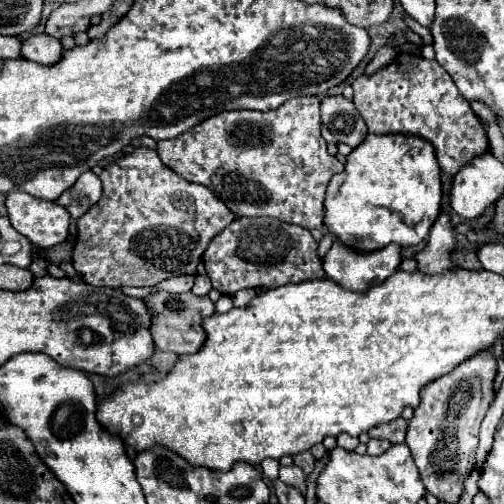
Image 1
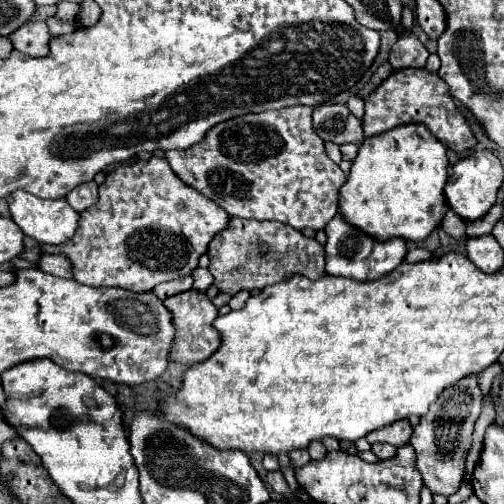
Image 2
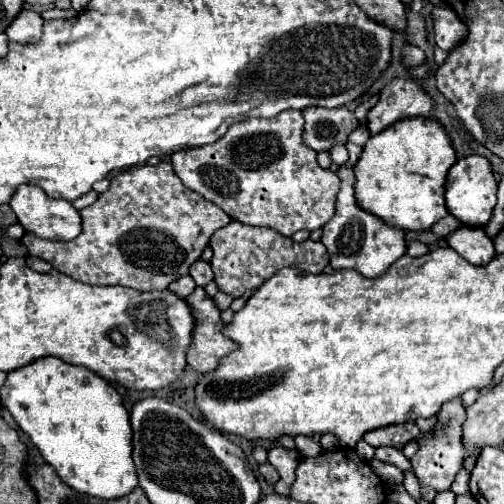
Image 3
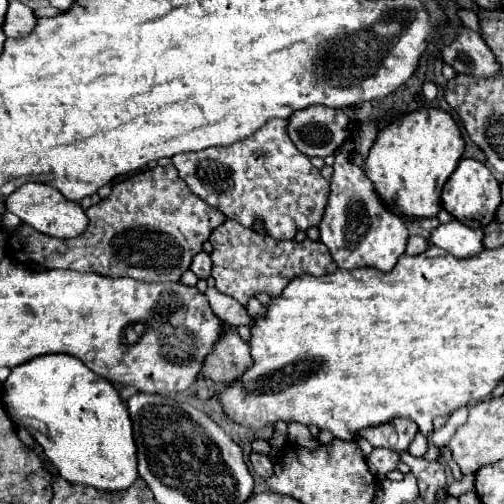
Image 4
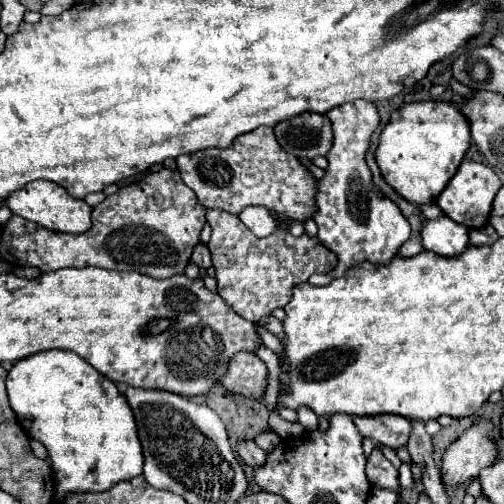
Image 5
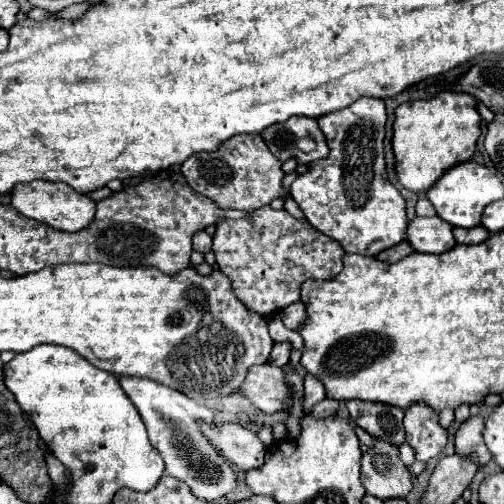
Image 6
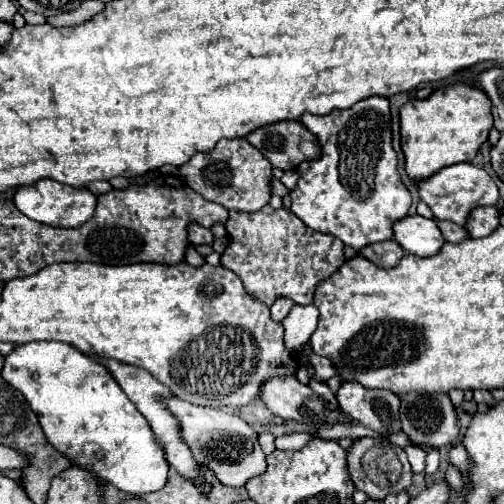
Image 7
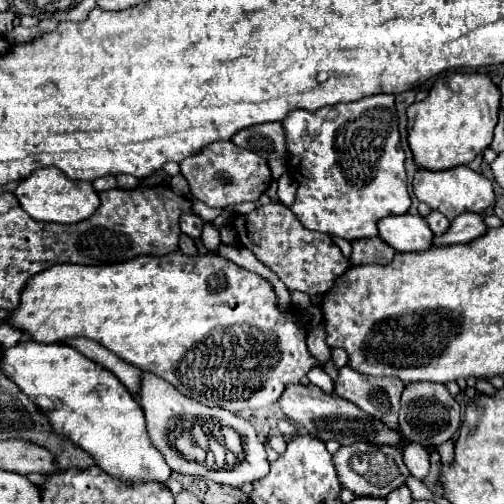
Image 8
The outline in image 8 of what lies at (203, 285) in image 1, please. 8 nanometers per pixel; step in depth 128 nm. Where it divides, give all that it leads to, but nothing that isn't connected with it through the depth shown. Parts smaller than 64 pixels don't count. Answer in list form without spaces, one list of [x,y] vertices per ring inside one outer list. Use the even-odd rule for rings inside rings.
[[[186,212],[182,218],[180,218],[180,228],[186,236],[190,236],[192,240],[200,238],[202,234],[202,226],[204,226],[204,220],[192,212]]]

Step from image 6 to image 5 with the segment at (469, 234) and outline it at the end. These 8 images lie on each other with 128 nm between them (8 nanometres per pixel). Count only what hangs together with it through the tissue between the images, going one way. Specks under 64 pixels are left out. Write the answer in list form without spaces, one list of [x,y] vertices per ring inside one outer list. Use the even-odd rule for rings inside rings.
[[[486,224],[484,228],[470,230],[470,244],[472,244],[472,246],[486,246],[486,244],[494,244],[494,228],[492,228],[490,224]]]

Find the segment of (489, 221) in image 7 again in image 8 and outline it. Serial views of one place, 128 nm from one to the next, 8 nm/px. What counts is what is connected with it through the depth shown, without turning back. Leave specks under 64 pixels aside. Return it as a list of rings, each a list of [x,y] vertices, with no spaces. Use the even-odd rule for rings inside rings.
[[[468,212],[468,214],[460,214],[456,220],[452,220],[450,230],[444,236],[436,236],[434,238],[434,246],[442,246],[442,244],[460,244],[460,242],[472,242],[476,238],[480,238],[486,232],[486,224],[482,214],[476,212]]]

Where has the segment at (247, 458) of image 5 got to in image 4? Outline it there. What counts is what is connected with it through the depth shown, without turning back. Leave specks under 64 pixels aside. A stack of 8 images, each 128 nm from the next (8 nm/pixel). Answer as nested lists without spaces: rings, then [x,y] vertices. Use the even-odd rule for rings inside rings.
[[[252,452],[252,454],[250,454],[250,462],[252,462],[252,466],[254,466],[254,472],[256,472],[260,478],[270,478],[270,476],[274,474],[274,466],[272,466],[272,462],[268,460],[268,456]]]

